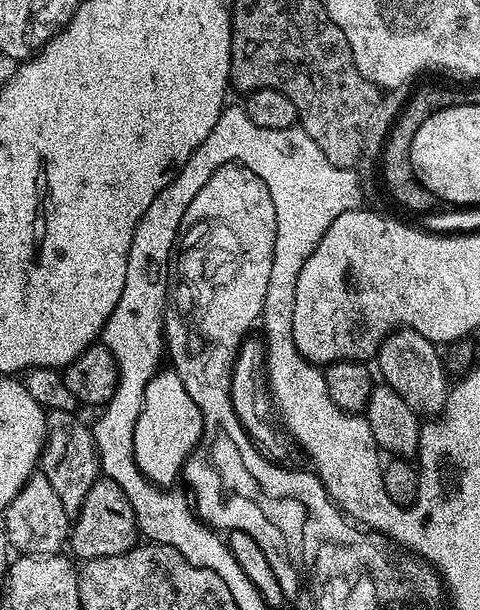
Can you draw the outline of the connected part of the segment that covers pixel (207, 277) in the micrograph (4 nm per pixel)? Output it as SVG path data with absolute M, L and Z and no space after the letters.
M224 163L215 166L213 170L207 174L204 181L204 189L200 189L200 193L196 193L196 197L192 197L185 204L182 220L180 221L180 229L176 236L176 254L172 259L172 270L170 273L170 281L168 287L168 318L164 323L164 347L168 352L168 359L174 363L172 370L180 377L180 381L184 381L184 389L188 389L188 397L192 397L192 401L196 401L196 405L202 414L202 437L194 452L186 460L183 467L183 478L190 486L189 494L192 496L192 507L199 519L211 529L233 529L237 528L240 523L240 513L237 506L226 506L220 497L219 478L220 477L257 477L262 479L262 487L266 487L266 491L270 491L270 495L294 495L294 499L298 499L298 503L302 503L302 507L310 507L310 522L306 529L306 556L304 561L301 561L300 567L303 572L310 575L322 575L321 578L325 581L333 583L350 583L350 593L356 593L361 590L364 585L365 572L361 567L359 559L366 551L374 553L377 550L377 532L367 529L365 526L359 525L357 522L349 521L348 516L337 503L331 499L326 491L326 486L321 483L313 470L305 469L306 471L296 471L294 469L279 468L280 465L273 460L270 460L263 452L261 452L254 441L251 439L248 432L243 429L241 419L236 417L234 411L234 402L230 396L230 389L234 386L234 373L238 359L238 350L242 347L242 338L250 331L250 326L257 324L262 318L262 306L264 305L264 293L268 293L268 277L272 277L272 257L274 256L274 242L276 241L276 209L272 205L272 193L268 189L268 185L264 185L264 181L256 173L252 173L252 169L243 167L241 163Z

